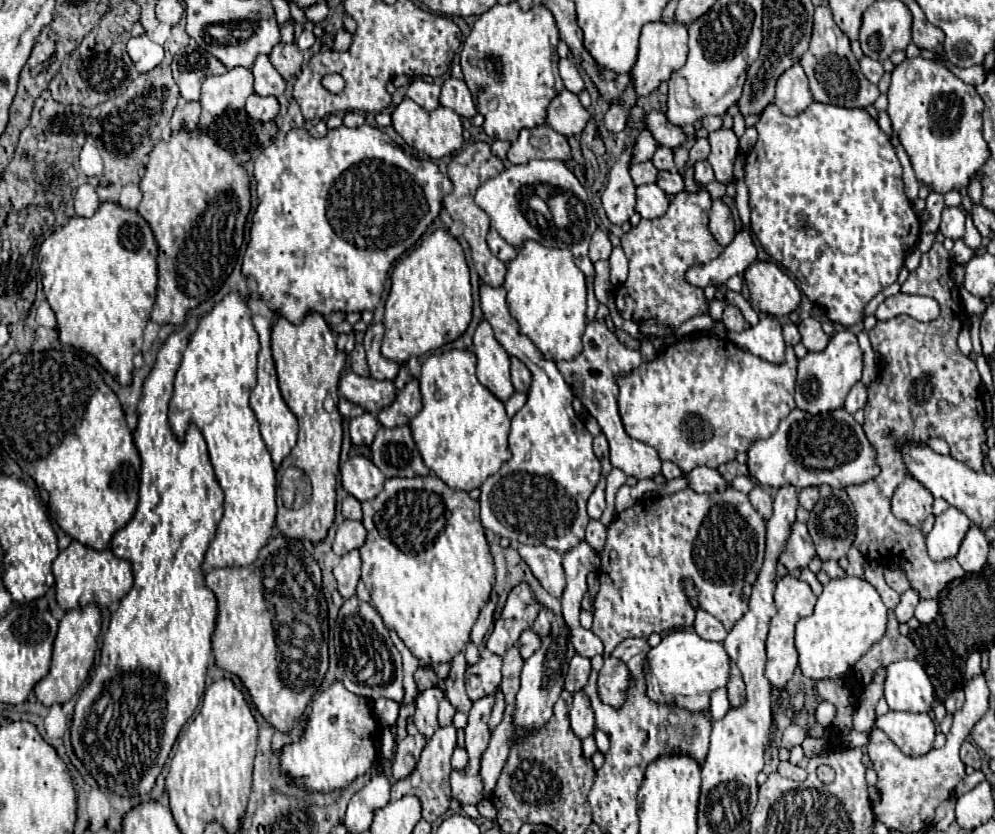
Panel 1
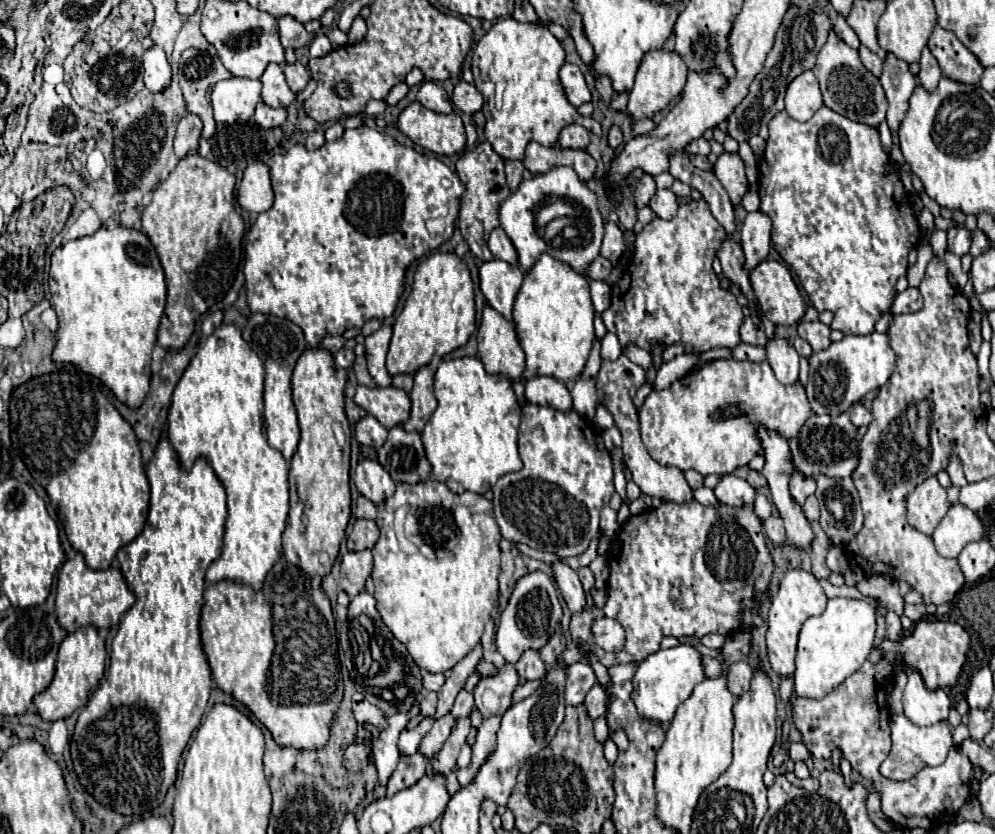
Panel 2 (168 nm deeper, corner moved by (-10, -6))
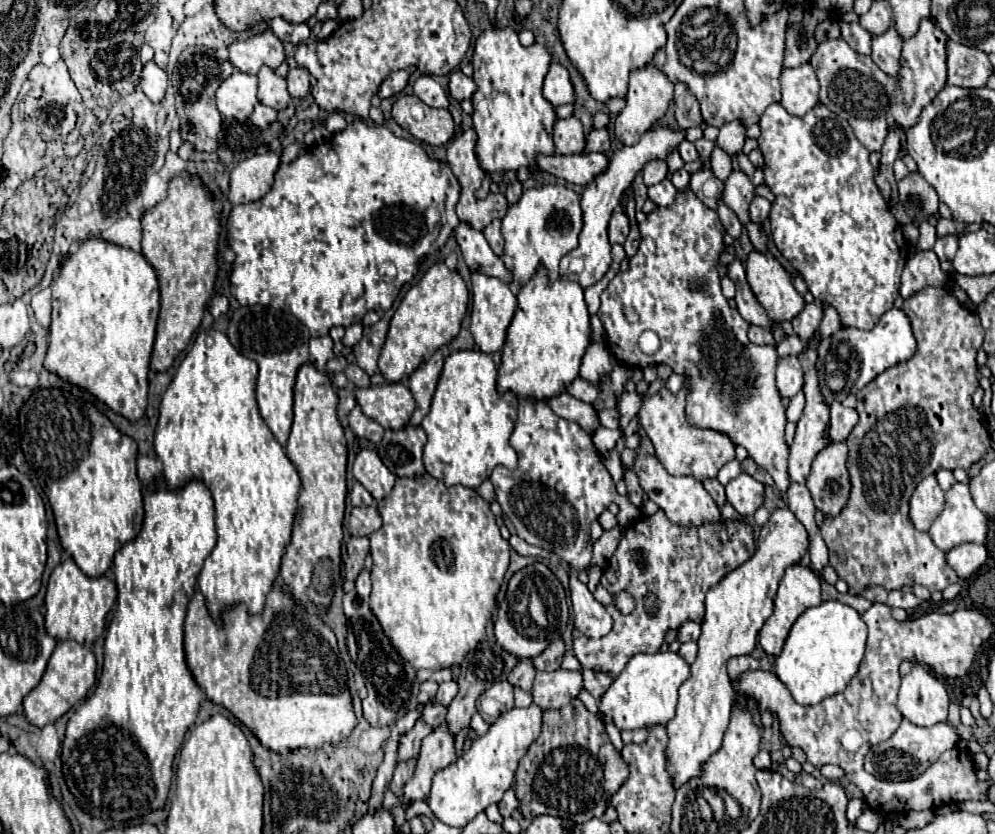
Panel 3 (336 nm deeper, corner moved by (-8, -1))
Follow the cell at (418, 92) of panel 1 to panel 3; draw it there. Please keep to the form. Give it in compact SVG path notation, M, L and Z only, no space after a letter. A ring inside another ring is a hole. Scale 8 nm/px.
M421 75L415 81L413 93L429 107L449 107L449 97L447 97L445 89L429 75Z

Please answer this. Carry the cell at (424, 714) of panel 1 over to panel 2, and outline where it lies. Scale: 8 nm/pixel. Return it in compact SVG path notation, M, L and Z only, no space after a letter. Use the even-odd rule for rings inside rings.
M427 692L420 703L420 710L423 716L433 716L437 708L438 695L436 692Z

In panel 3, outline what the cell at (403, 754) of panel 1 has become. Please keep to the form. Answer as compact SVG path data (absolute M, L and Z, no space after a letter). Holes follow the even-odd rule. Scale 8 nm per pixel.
M415 759L399 761L399 765L397 765L395 773L393 773L393 781L391 781L391 785L389 785L389 789L391 789L395 795L399 795L403 783L405 783L407 779L411 779L411 775L413 775L413 771L415 771L415 763L417 763Z

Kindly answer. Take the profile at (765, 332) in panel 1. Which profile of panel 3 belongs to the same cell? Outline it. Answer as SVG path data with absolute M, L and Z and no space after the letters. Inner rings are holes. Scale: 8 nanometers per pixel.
M787 355L777 361L777 389L783 397L795 397L803 387L803 369L797 355Z

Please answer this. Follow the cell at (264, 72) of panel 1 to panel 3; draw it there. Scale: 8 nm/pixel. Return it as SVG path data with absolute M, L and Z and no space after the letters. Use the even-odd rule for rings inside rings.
M261 67L257 77L259 77L259 101L277 111L287 109L291 97L287 93L285 79L279 77L271 67Z

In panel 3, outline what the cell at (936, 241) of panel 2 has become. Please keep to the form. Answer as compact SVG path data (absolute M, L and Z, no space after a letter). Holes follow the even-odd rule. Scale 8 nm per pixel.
M919 251L913 257L909 257L905 263L899 295L903 299L909 299L927 285L945 287L947 281L949 281L949 275L945 275L939 269L939 259L935 251Z

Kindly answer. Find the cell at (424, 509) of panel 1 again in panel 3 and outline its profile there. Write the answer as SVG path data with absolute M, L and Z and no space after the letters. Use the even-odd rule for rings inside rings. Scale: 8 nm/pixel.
M429 473L415 479L397 479L393 491L377 503L383 527L369 535L371 541L371 611L385 635L415 669L437 671L459 665L467 651L477 647L491 619L495 597L509 567L509 543L503 541L489 503L463 485L445 487Z

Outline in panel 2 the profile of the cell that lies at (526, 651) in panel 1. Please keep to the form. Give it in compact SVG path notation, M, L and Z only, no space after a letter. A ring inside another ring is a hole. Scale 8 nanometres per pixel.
M527 650L521 656L521 660L515 664L515 670L517 670L519 678L523 678L523 680L537 680L547 672L547 666L541 662L539 652Z

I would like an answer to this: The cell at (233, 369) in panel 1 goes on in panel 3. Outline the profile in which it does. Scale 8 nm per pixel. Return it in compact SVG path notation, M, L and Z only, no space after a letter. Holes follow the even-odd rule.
M203 331L197 335L191 351L179 365L171 385L167 387L155 429L155 451L163 461L163 475L171 489L183 487L191 479L203 479L215 501L217 545L205 559L199 573L199 589L207 599L211 615L217 619L221 609L245 603L249 613L261 613L265 597L279 573L281 557L289 545L291 527L297 511L299 475L289 463L285 449L277 443L271 429L263 421L255 401L257 363L243 357L221 331Z

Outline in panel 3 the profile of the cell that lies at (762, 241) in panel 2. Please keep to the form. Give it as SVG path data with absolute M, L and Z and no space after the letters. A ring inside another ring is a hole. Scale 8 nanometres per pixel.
M755 197L751 201L751 207L749 207L749 217L753 223L763 225L769 219L769 211L771 211L771 203L763 197Z

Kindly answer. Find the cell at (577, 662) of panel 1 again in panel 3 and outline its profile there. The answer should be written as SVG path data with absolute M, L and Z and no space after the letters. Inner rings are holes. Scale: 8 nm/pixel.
M541 671L535 677L533 701L543 709L557 709L573 701L583 689L581 671Z

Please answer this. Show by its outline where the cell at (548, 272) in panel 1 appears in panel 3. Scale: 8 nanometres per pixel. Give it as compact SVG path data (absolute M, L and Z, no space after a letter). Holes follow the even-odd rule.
M539 265L535 275L521 287L517 293L517 311L515 317L507 329L507 341L501 351L503 363L499 367L497 377L497 389L513 391L517 397L533 397L533 399L547 399L549 395L557 395L557 391L565 391L567 385L579 375L581 359L591 345L591 327L589 327L589 311L587 303L583 299L583 287L575 281L549 281L549 273L545 265Z

